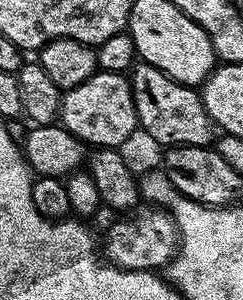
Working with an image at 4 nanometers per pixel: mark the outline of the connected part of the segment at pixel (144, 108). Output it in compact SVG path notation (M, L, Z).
M141 62L133 65L128 79L137 110L138 125L149 132L161 147L180 145L209 147L215 141L216 128L203 106L197 87L176 82L168 78L168 74L164 74L156 66Z

